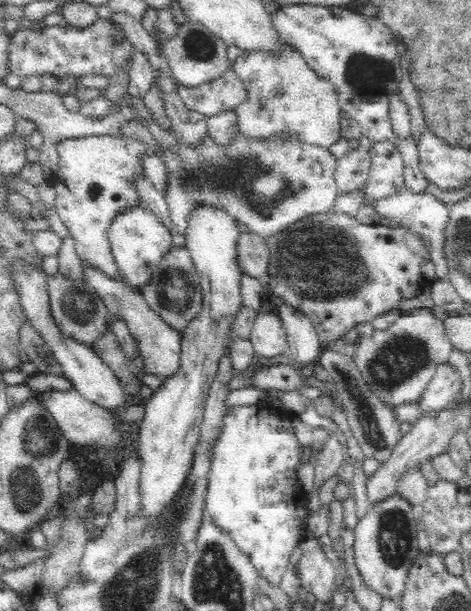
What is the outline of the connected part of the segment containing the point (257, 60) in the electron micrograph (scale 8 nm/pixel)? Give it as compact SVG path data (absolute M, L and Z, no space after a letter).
M277 37L270 49L240 49L235 61L231 62L231 68L244 88L244 99L230 110L234 116L234 130L242 140L296 140L328 148L340 137L339 123L343 112L335 89L313 70L297 47Z

